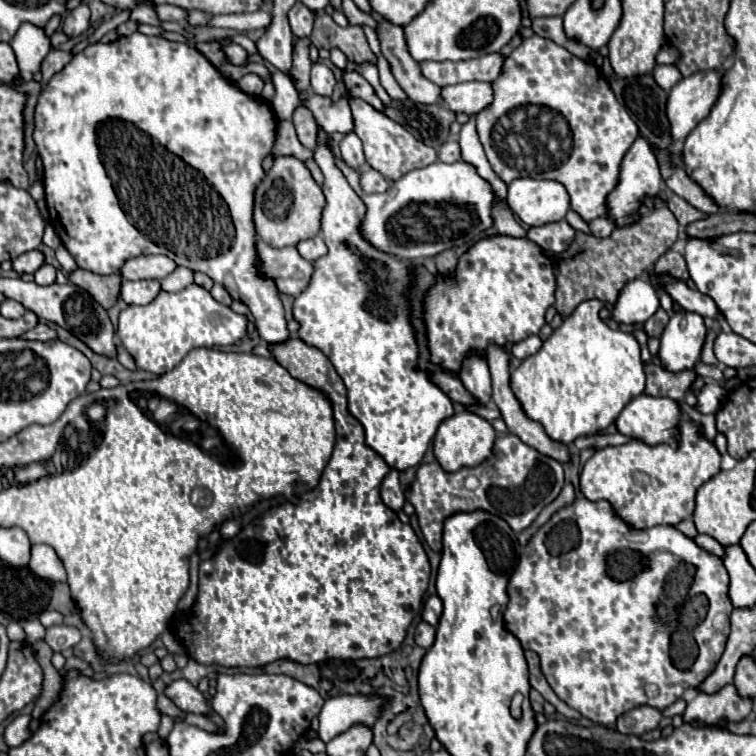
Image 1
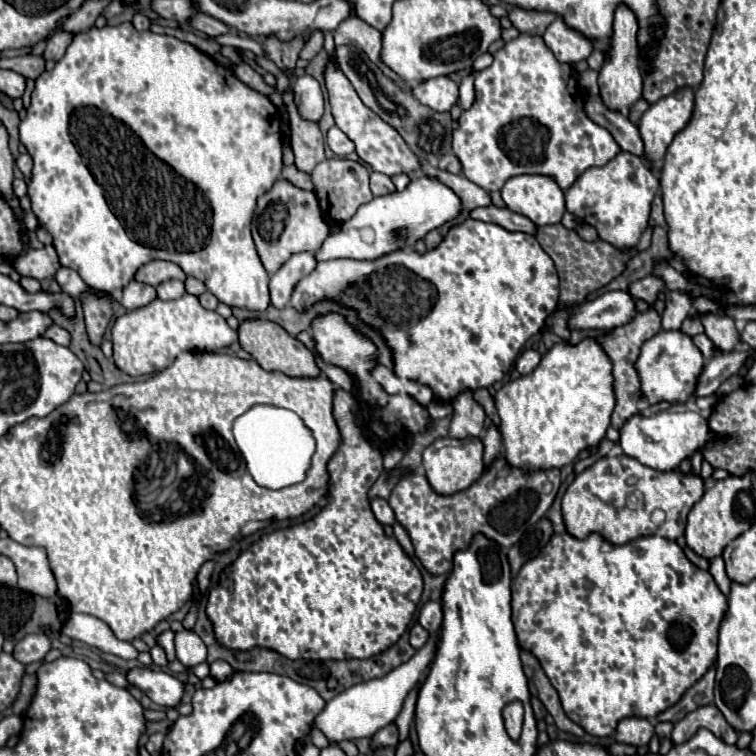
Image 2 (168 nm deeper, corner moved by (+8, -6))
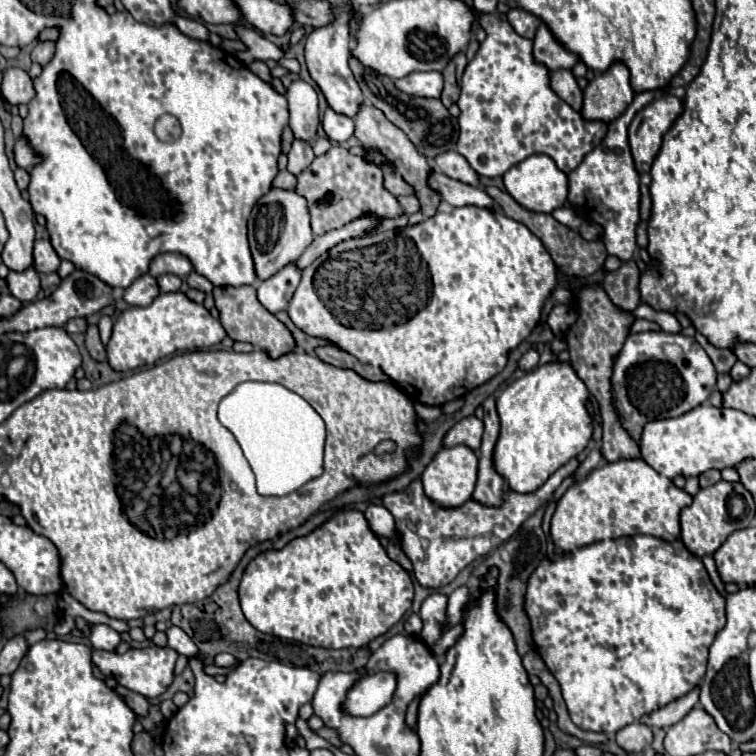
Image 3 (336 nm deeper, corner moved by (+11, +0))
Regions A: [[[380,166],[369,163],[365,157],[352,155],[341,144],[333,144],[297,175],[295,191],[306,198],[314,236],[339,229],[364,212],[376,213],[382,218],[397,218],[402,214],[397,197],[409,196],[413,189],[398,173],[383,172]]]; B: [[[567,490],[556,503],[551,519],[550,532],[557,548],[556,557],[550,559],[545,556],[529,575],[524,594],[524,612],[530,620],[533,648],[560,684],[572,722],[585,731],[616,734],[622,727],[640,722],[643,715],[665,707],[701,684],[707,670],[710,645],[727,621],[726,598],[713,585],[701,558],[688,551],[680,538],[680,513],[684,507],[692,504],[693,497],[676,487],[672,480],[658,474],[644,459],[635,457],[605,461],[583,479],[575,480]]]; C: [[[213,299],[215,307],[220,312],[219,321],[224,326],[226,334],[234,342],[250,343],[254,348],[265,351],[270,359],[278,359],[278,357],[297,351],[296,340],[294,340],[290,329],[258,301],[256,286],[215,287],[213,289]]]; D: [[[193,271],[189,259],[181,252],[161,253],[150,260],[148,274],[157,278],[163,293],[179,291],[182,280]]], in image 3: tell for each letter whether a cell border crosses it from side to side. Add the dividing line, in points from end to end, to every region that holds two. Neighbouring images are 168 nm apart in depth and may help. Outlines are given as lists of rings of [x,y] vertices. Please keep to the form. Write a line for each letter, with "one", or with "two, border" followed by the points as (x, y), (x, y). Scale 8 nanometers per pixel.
A: two, border (383, 172), (383, 186), (396, 197)
B: two, border (679, 537), (666, 540), (652, 534), (641, 533), (590, 542), (570, 552), (557, 550)
C: one
D: two, border (157, 278), (161, 274), (172, 273), (181, 280)

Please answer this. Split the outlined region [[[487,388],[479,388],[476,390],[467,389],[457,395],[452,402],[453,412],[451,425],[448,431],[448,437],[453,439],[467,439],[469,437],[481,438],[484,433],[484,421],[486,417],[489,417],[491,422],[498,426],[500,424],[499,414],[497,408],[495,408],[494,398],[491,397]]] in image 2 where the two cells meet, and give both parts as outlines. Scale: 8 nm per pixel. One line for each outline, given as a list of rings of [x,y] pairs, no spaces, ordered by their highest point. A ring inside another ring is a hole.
[[[479,388],[472,390],[473,399],[476,403],[479,403],[481,407],[485,410],[486,417],[489,417],[491,422],[498,426],[500,424],[499,414],[497,413],[497,408],[495,408],[494,398],[491,397],[487,388]]]
[[[472,390],[457,395],[452,402],[453,412],[448,437],[453,439],[481,438],[484,433],[485,410],[473,399]]]

